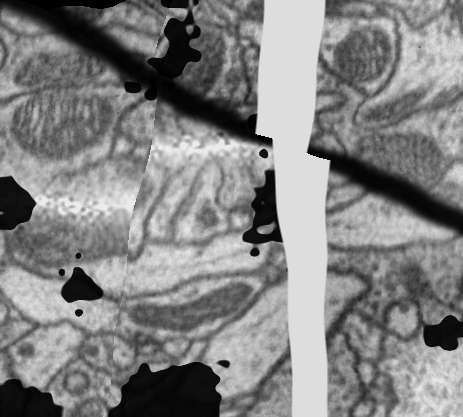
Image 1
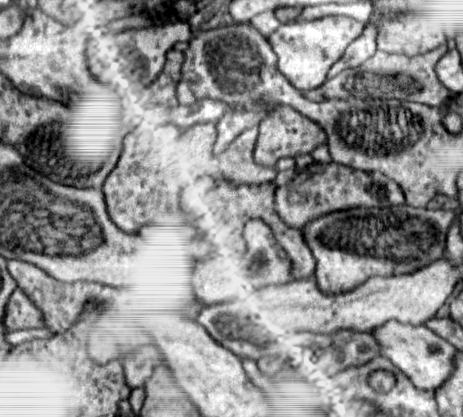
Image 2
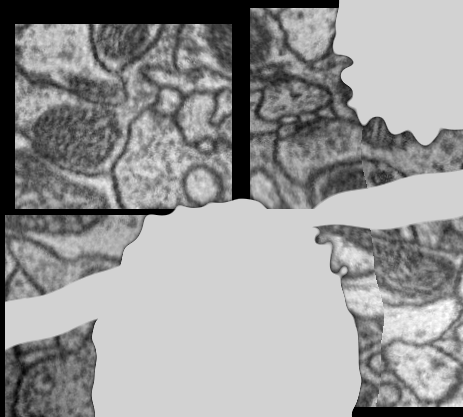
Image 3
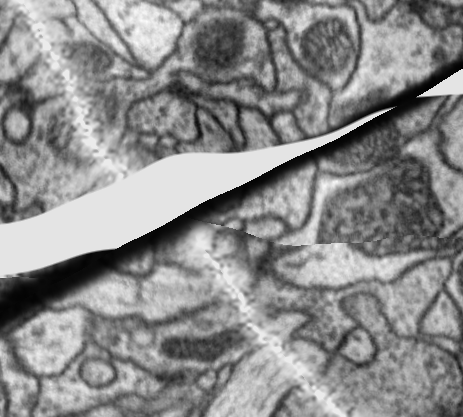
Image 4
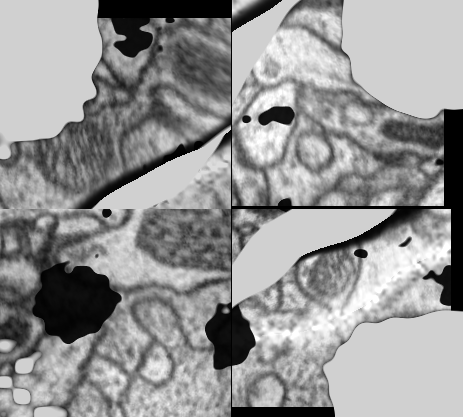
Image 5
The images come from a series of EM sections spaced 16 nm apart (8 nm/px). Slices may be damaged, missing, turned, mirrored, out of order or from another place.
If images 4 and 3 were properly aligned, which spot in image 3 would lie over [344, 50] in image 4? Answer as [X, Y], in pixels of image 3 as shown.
[106, 41]

